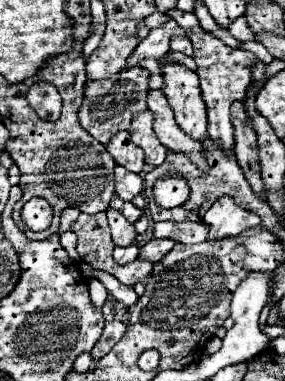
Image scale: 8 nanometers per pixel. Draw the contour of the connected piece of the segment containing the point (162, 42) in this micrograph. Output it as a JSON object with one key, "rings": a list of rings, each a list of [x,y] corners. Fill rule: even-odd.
{"rings":[[[169,20],[167,24],[163,24],[159,28],[153,28],[149,32],[149,36],[143,38],[137,44],[137,48],[131,52],[125,68],[137,66],[141,60],[147,60],[147,58],[155,58],[155,60],[163,58],[169,52],[169,40],[173,34],[185,34],[183,28],[179,28],[179,24],[175,24],[173,20]]]}

